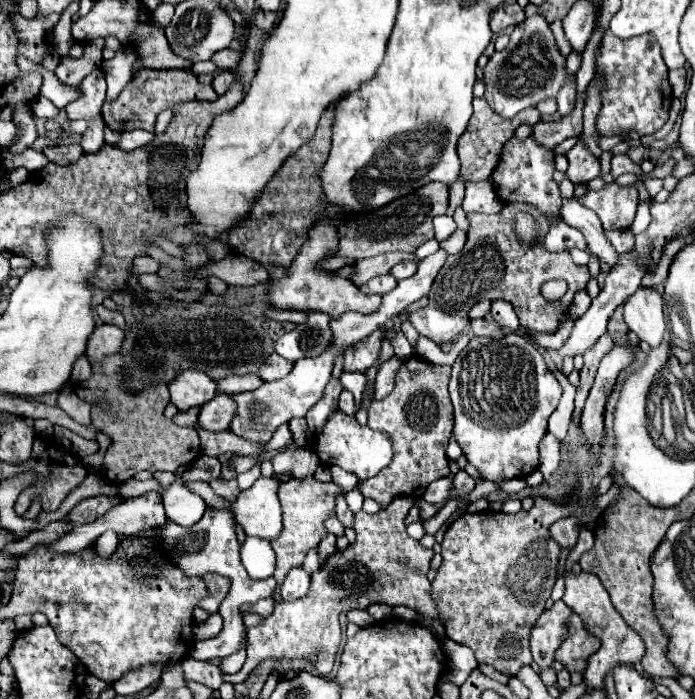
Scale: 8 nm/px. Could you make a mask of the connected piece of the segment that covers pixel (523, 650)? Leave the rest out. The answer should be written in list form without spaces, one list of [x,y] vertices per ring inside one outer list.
[[[576,489],[566,503],[556,503],[544,497],[536,497],[530,511],[518,513],[466,513],[460,515],[448,527],[442,541],[442,567],[432,581],[432,599],[440,611],[440,621],[444,623],[446,635],[458,645],[472,649],[478,663],[492,665],[504,675],[514,677],[524,665],[532,663],[528,635],[536,619],[544,611],[544,603],[550,597],[554,581],[558,577],[558,559],[560,545],[550,539],[550,525],[558,519],[564,519],[576,511],[580,499],[580,489]]]

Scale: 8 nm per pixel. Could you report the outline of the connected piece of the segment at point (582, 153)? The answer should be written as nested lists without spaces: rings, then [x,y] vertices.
[[[582,139],[566,153],[568,157],[568,169],[566,169],[566,177],[574,183],[574,185],[586,185],[588,181],[596,179],[600,175],[600,163],[598,159],[586,151]]]

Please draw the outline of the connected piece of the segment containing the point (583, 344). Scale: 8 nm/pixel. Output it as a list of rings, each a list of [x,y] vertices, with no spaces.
[[[628,251],[624,255],[618,257],[618,265],[612,267],[612,271],[608,273],[606,277],[606,283],[600,291],[600,295],[592,301],[590,309],[584,313],[584,317],[580,317],[576,323],[574,323],[574,329],[568,337],[568,341],[558,349],[558,355],[560,359],[566,359],[566,357],[576,357],[576,355],[584,355],[592,343],[596,343],[596,339],[600,339],[604,333],[606,333],[606,323],[610,319],[610,315],[614,313],[614,309],[624,301],[628,299],[638,287],[640,287],[640,281],[644,277],[644,269],[640,267],[640,261],[642,263],[652,263],[652,259],[648,259],[648,255],[636,255],[636,251]]]

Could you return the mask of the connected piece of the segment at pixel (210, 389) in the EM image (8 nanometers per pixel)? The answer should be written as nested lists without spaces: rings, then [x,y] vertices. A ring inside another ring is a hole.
[[[182,371],[170,383],[170,401],[178,411],[188,411],[190,407],[200,407],[218,395],[218,383],[208,379],[202,371]]]

